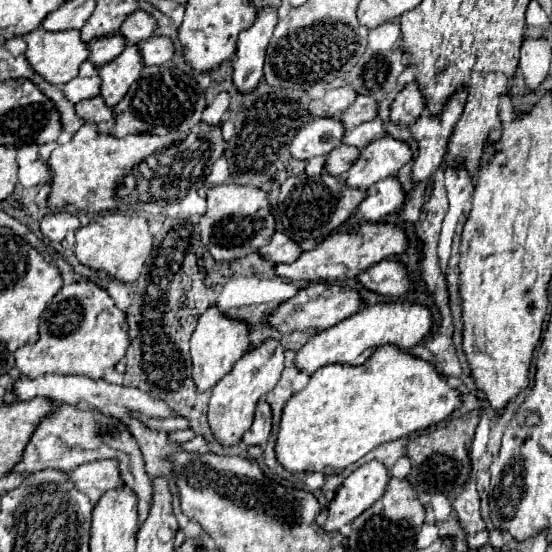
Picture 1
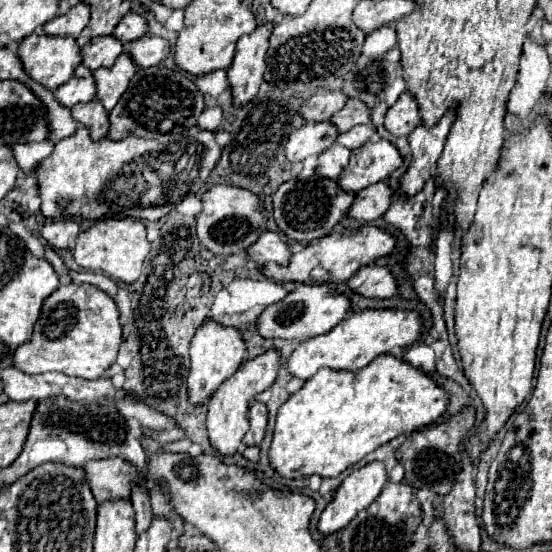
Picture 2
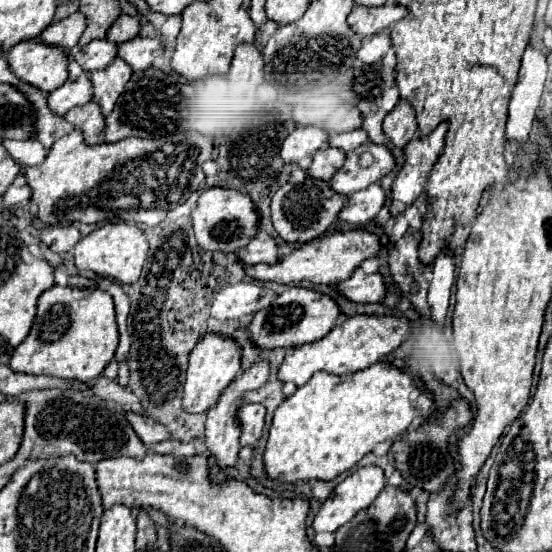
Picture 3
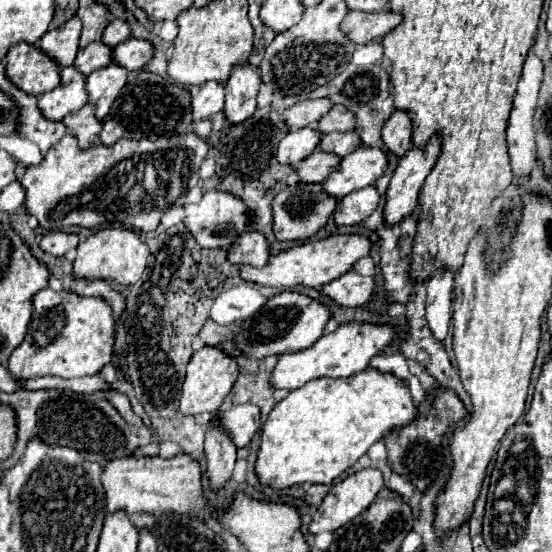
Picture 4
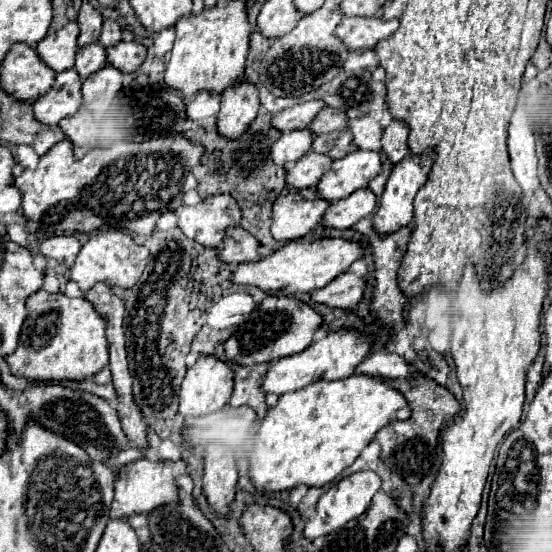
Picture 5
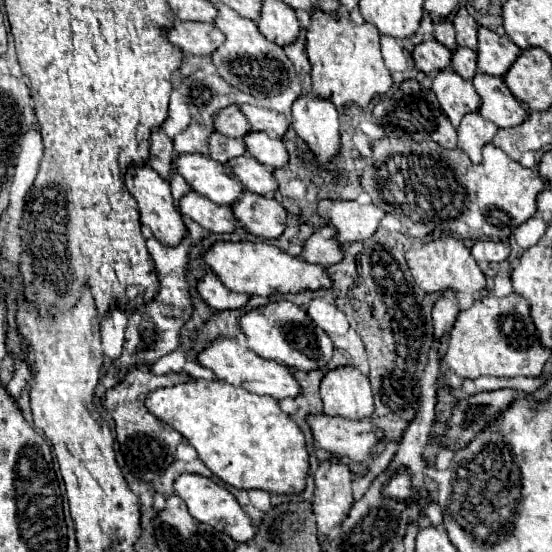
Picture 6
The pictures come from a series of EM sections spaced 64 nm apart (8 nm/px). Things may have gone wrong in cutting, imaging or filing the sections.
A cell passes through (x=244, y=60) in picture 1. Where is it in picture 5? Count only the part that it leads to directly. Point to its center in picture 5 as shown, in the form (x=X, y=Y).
(x=240, y=102)

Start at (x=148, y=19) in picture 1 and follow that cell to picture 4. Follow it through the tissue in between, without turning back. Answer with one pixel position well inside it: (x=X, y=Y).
(x=118, y=31)

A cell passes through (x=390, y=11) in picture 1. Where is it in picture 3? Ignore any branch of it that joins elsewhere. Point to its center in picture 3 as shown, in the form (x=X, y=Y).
(x=366, y=21)

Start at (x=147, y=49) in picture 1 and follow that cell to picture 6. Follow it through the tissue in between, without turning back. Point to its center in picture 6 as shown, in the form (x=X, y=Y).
(x=431, y=57)

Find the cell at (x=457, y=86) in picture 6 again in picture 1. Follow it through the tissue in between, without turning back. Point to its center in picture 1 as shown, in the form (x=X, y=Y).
(x=118, y=76)

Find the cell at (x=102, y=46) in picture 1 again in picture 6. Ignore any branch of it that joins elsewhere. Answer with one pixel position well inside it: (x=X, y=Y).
(x=463, y=60)

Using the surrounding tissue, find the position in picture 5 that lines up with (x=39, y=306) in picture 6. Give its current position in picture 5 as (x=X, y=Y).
(x=512, y=306)

